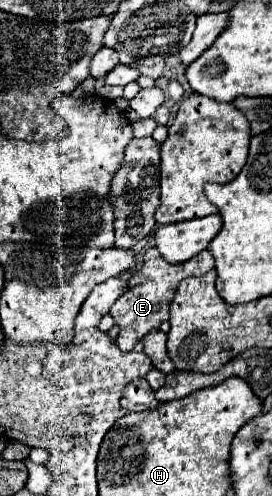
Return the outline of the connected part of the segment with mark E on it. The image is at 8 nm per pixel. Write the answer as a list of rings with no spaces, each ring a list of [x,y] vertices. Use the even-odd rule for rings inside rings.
[[[149,249],[145,253],[145,261],[143,261],[143,267],[139,271],[143,271],[141,275],[133,275],[129,285],[127,285],[127,291],[113,303],[111,307],[111,315],[115,319],[115,323],[127,331],[131,331],[133,335],[137,337],[119,337],[117,339],[117,345],[119,349],[125,349],[125,351],[131,351],[133,349],[133,343],[141,337],[145,337],[145,333],[149,333],[151,329],[159,329],[161,321],[169,319],[169,303],[171,303],[171,297],[177,289],[177,285],[181,283],[181,279],[185,277],[193,277],[193,275],[203,275],[207,271],[211,271],[215,267],[215,261],[211,257],[209,251],[203,251],[199,255],[195,255],[193,259],[189,261],[183,261],[183,263],[167,263],[163,261],[163,257],[159,255],[157,249]]]

